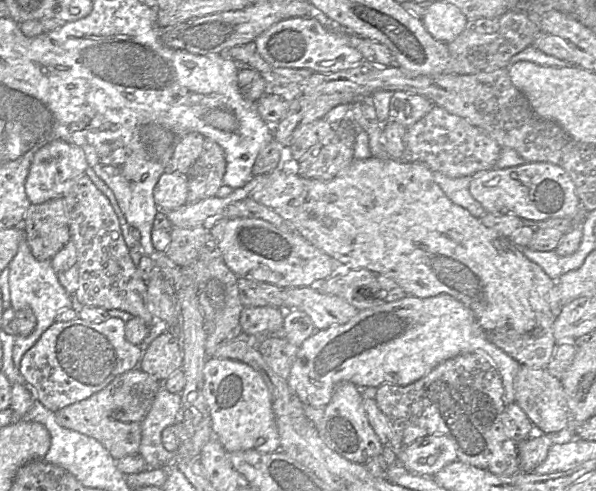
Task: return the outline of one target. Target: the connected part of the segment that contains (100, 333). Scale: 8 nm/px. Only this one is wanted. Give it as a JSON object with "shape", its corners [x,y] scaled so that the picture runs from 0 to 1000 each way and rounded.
{"shape":[[[196,646],[158,658],[126,648],[112,656],[91,656],[40,721],[32,756],[44,784],[59,800],[59,811],[87,839],[129,821],[174,792],[196,766],[233,745],[240,705],[213,695],[210,656]]]}

